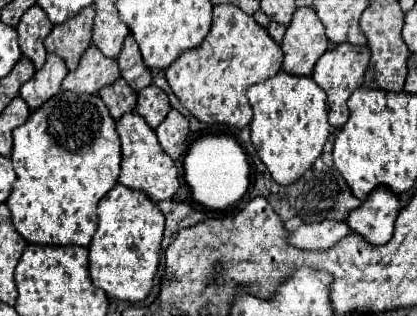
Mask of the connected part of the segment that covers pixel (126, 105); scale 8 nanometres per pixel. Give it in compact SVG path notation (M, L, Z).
M117 79L115 83L103 87L99 91L99 97L109 107L109 111L111 111L111 115L113 115L115 121L119 121L123 113L133 111L135 109L135 103L137 103L137 91L133 91L125 83L125 79Z

